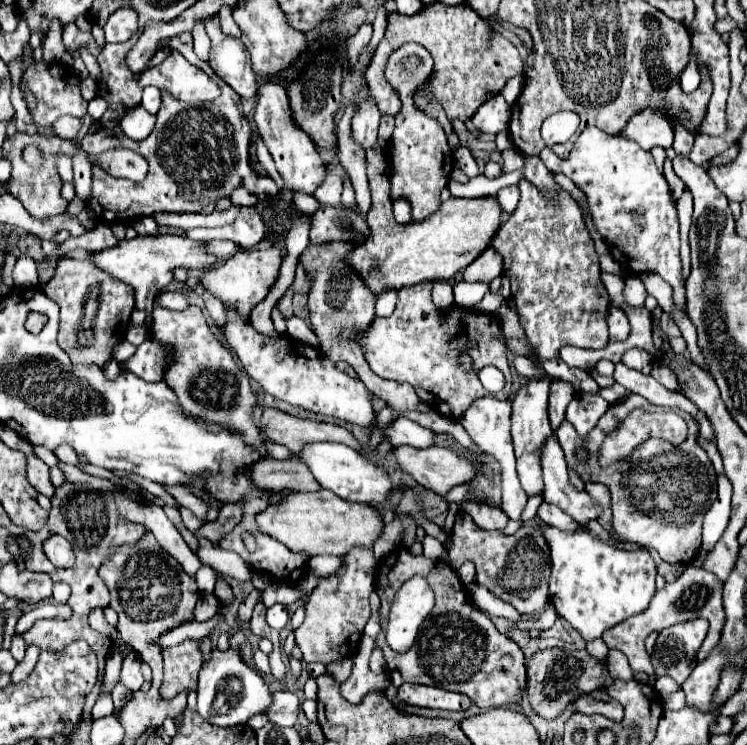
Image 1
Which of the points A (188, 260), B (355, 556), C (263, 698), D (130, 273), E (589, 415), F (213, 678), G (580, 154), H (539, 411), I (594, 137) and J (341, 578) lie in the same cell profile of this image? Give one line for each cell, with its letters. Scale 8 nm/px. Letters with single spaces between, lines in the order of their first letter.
A D
B J
C F
E
G I
H

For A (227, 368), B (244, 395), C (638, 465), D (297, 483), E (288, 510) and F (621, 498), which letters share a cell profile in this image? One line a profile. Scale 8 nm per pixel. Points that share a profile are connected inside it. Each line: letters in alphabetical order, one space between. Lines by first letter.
A B
C F
D
E

